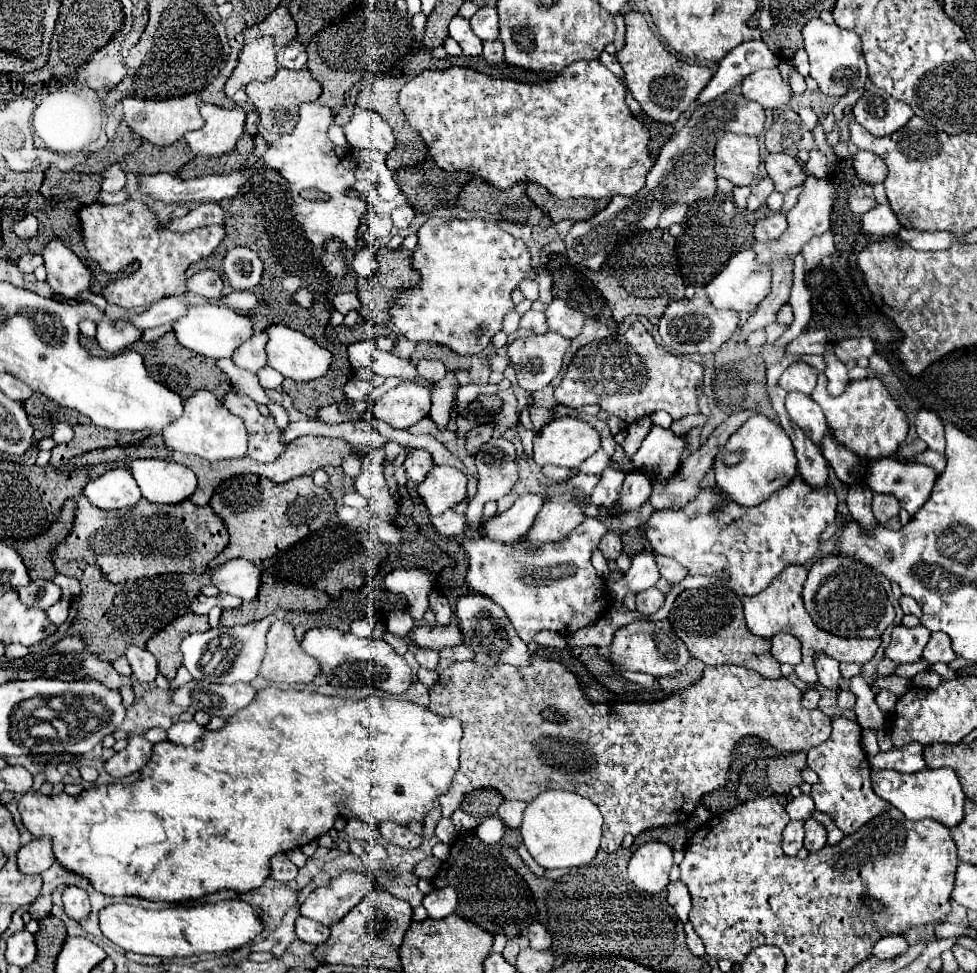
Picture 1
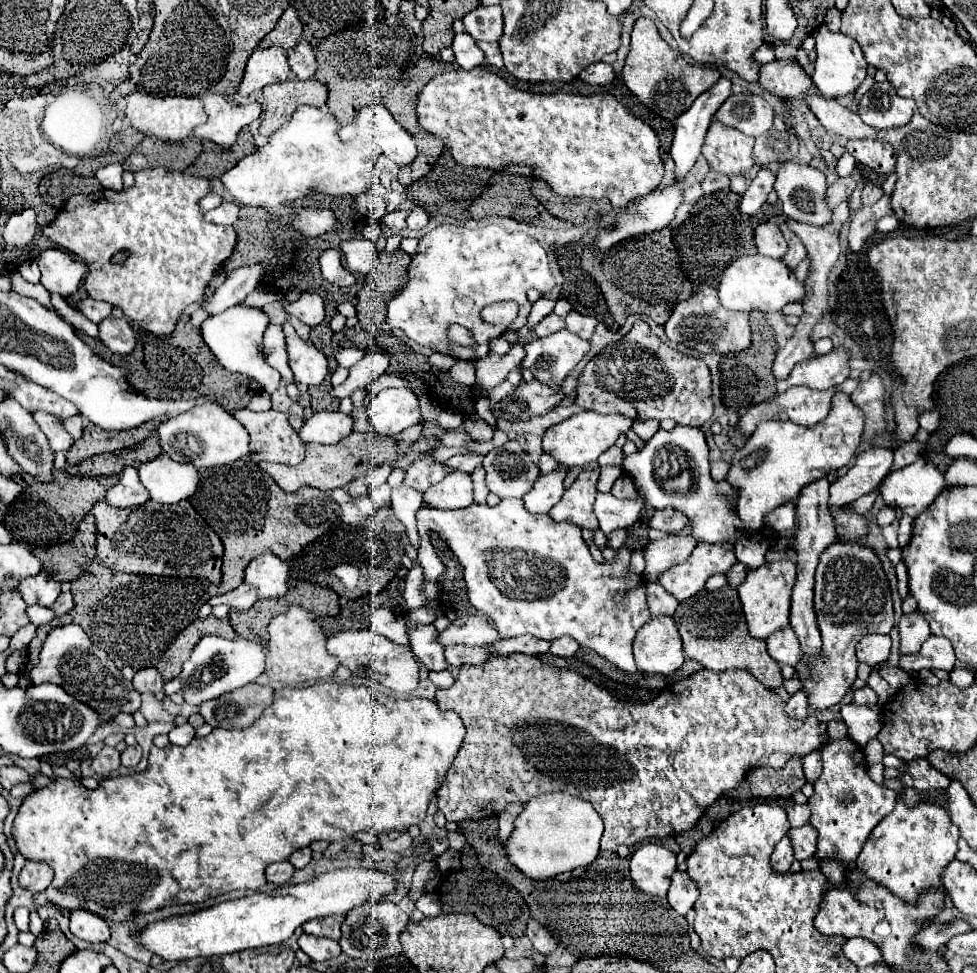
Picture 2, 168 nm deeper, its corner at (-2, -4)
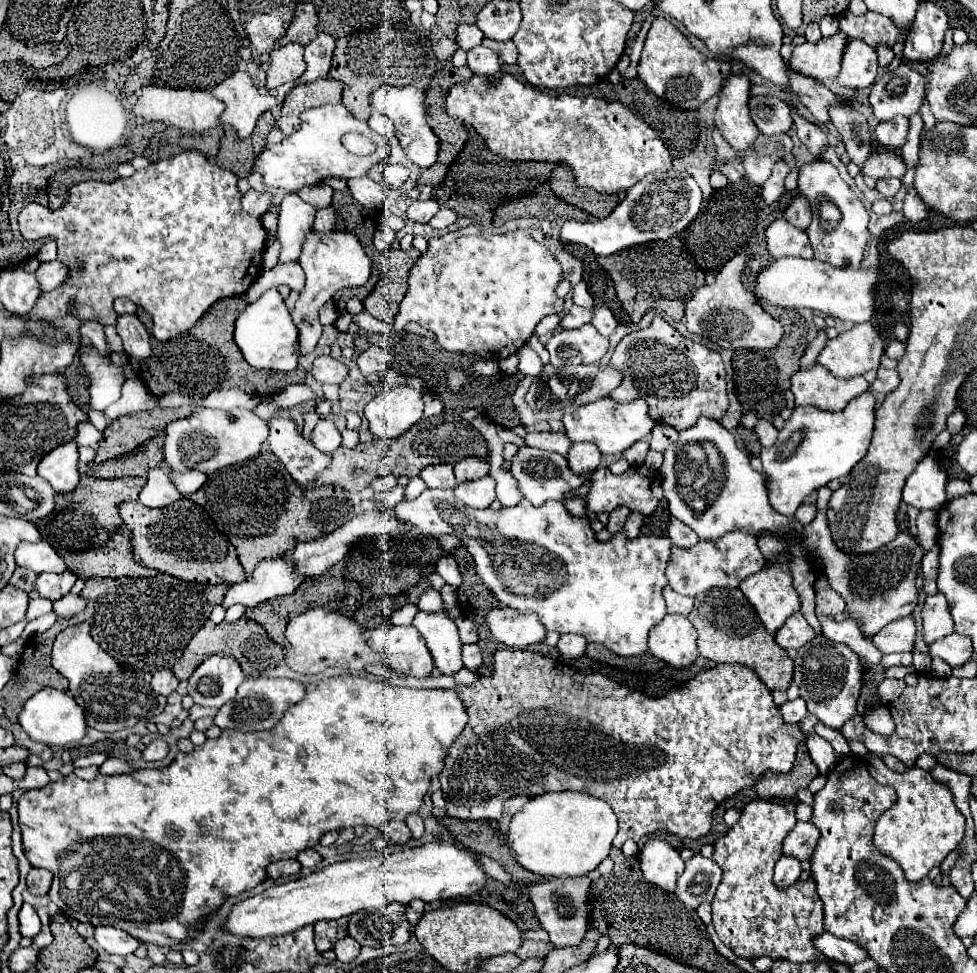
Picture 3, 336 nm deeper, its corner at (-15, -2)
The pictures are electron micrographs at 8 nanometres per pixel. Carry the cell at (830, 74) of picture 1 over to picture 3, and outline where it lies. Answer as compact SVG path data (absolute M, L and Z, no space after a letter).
M849 39L841 59L841 73L837 81L847 89L867 89L877 77L877 53L865 41Z

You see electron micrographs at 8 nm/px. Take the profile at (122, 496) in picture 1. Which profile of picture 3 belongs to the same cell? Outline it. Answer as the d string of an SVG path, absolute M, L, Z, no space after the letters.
M155 467L147 473L147 483L143 485L137 501L143 503L145 507L167 507L177 499L181 499L181 495L169 481L167 473Z

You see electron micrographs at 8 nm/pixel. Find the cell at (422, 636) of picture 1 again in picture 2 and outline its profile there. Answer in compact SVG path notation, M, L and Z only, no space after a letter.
M466 615L456 619L446 631L440 633L440 643L446 645L494 645L500 633L482 615Z

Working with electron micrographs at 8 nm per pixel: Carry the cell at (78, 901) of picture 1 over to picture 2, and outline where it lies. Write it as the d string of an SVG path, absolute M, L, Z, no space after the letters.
M86 911L70 913L70 931L88 943L108 943L110 939L108 923Z

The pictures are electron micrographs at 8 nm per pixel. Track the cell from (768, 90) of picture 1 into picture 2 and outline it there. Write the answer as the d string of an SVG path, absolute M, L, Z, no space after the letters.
M774 59L760 69L760 85L774 97L792 99L812 87L812 77L796 59Z

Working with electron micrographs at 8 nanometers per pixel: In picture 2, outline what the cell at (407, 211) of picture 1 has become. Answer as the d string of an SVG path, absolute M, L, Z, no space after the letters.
M414 207L410 217L408 217L408 229L420 231L420 229L424 229L428 225L428 221L430 221L430 217L420 207Z

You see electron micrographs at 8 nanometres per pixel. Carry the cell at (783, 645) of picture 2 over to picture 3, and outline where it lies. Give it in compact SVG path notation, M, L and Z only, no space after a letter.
M795 613L787 619L787 623L775 633L775 641L783 649L801 649L815 637L815 631L805 621L801 613Z

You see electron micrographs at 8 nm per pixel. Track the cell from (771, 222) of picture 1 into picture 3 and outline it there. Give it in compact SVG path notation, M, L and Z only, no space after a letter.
M775 219L767 231L767 249L769 253L779 259L779 257L803 257L803 259L811 259L813 257L813 249L809 245L807 233L791 227L785 219Z

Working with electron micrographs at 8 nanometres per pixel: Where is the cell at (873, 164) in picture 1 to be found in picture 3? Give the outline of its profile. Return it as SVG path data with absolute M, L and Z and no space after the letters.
M897 117L891 121L883 121L875 127L875 139L889 151L899 151L907 139L909 121L905 117Z

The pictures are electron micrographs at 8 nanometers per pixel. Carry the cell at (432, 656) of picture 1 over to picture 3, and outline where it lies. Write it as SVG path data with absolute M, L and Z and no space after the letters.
M419 611L413 619L413 625L427 641L427 649L433 655L437 669L445 675L457 673L461 663L461 639L455 623L445 613L427 613Z

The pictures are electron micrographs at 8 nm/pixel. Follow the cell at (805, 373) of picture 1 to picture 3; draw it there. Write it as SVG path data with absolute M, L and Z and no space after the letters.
M871 323L855 325L853 329L829 339L815 363L829 369L839 379L863 375L869 369L879 367L879 357L885 351L885 343Z

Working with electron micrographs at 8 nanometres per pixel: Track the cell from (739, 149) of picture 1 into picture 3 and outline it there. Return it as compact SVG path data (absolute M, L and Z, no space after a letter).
M731 73L731 77L723 85L721 101L715 111L715 127L737 153L745 153L759 135L759 129L749 117L747 101L749 79L745 75Z

